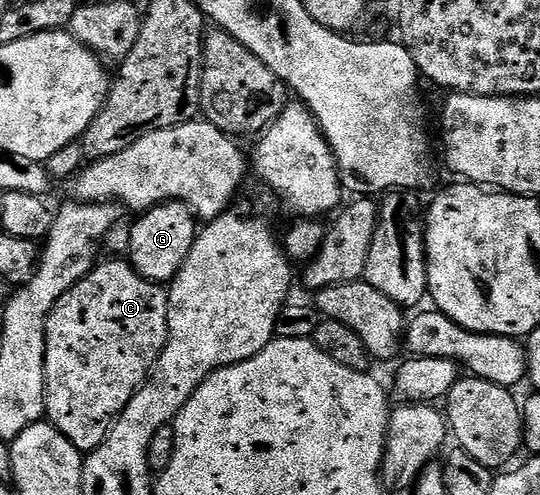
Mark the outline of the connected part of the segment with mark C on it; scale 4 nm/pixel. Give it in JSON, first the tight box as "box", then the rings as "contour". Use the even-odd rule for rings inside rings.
{"box":[46,259,168,453],"contour":[[[120,259],[97,262],[85,279],[78,280],[56,302],[46,321],[46,419],[82,453],[93,451],[108,436],[108,430],[140,390],[168,340],[168,291],[161,284],[142,277],[131,263]]]}

